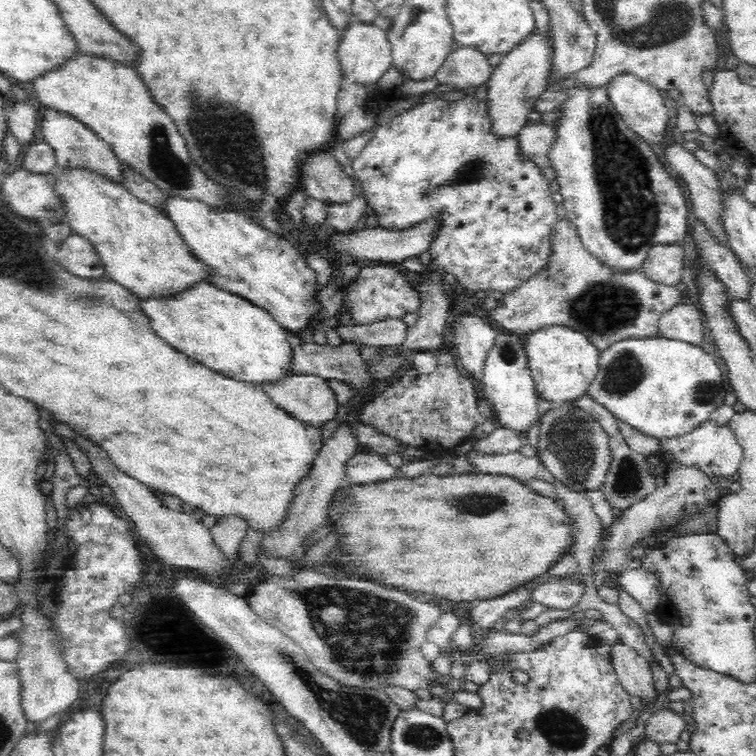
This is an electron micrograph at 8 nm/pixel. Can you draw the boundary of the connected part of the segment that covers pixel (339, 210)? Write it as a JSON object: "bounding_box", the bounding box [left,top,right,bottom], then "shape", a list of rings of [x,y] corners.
{"bounding_box":[326,194,366,233],"shape":[[[359,194],[346,204],[330,204],[326,206],[326,224],[334,227],[340,233],[352,230],[366,210],[366,197]]]}

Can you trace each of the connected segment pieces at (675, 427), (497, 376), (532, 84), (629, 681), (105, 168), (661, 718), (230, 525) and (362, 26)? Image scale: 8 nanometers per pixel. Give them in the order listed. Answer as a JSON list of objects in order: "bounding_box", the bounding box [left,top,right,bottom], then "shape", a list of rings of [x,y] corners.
[{"bounding_box":[587,337,726,439],"shape":[[[666,337],[631,338],[611,344],[599,353],[598,372],[587,392],[612,414],[641,433],[657,439],[674,438],[694,430],[710,419],[710,414],[724,404],[726,386],[717,357],[700,345]]]},{"bounding_box":[482,327,538,434],"shape":[[[498,327],[494,346],[488,351],[483,370],[482,385],[483,395],[490,402],[493,420],[497,426],[520,431],[527,434],[534,422],[538,421],[537,415],[538,393],[536,383],[528,367],[528,353],[525,349],[524,336],[508,333]]]},{"bounding_box":[488,31,555,136],"shape":[[[534,31],[524,42],[520,42],[516,48],[512,48],[503,56],[502,62],[493,68],[493,74],[489,81],[488,117],[492,121],[492,131],[500,136],[518,135],[530,120],[535,116],[536,102],[546,92],[553,66],[555,49],[553,38],[547,38],[544,33]]]},{"bounding_box":[611,641,658,704],"shape":[[[621,641],[611,646],[611,663],[617,677],[630,696],[638,696],[642,702],[650,704],[658,698],[653,687],[653,674],[650,664],[630,645]]]},{"bounding_box":[38,107,126,187],"shape":[[[45,107],[43,121],[38,132],[42,134],[42,140],[54,149],[58,168],[72,167],[72,169],[94,170],[126,187],[125,182],[123,182],[121,162],[116,157],[114,150],[100,139],[88,125],[64,112]]]},{"bounding_box":[644,708,686,745],"shape":[[[671,708],[660,709],[646,722],[644,734],[648,739],[663,745],[676,743],[686,728],[686,720]]]},{"bounding_box":[210,516,247,562],"shape":[[[236,516],[219,519],[217,524],[210,529],[216,546],[226,555],[226,559],[232,562],[238,558],[240,542],[244,540],[247,532],[246,522]]]},{"bounding_box":[339,21,393,87],"shape":[[[352,21],[346,26],[339,46],[339,61],[344,78],[366,87],[376,84],[388,71],[390,64],[393,63],[392,60],[391,43],[386,31],[375,26],[373,22],[367,24],[366,22]]]}]

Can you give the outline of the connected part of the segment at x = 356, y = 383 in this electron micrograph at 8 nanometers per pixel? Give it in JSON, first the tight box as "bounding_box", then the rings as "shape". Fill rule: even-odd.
{"bounding_box":[291,341,370,394],"shape":[[[324,341],[321,344],[302,343],[291,350],[291,363],[294,374],[314,375],[324,380],[338,379],[352,388],[356,388],[357,394],[362,394],[364,388],[370,386],[370,373],[368,373],[368,363],[364,361],[359,350],[358,342],[345,342],[333,347]]]}

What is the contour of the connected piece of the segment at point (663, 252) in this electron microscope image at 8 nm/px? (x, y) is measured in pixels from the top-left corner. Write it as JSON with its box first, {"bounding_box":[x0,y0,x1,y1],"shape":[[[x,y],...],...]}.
{"bounding_box":[641,243,684,286],"shape":[[[682,243],[653,246],[648,251],[641,269],[649,279],[652,279],[652,282],[667,286],[681,286],[681,276],[684,270]]]}

